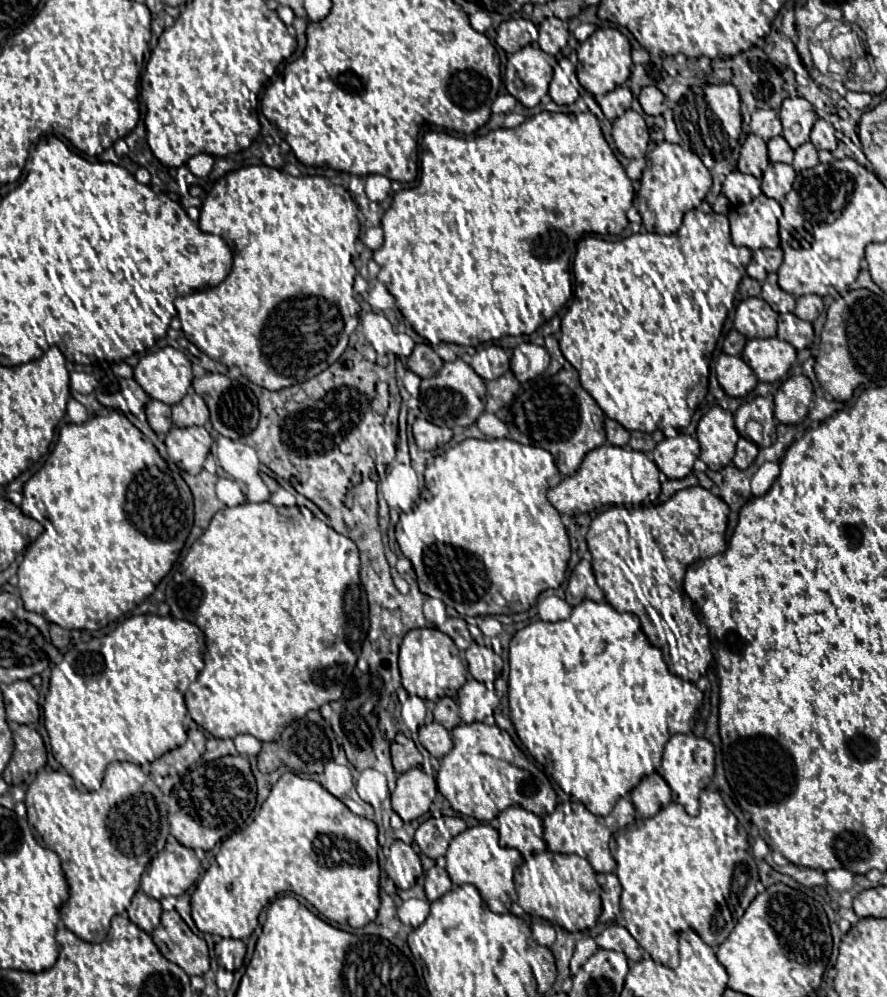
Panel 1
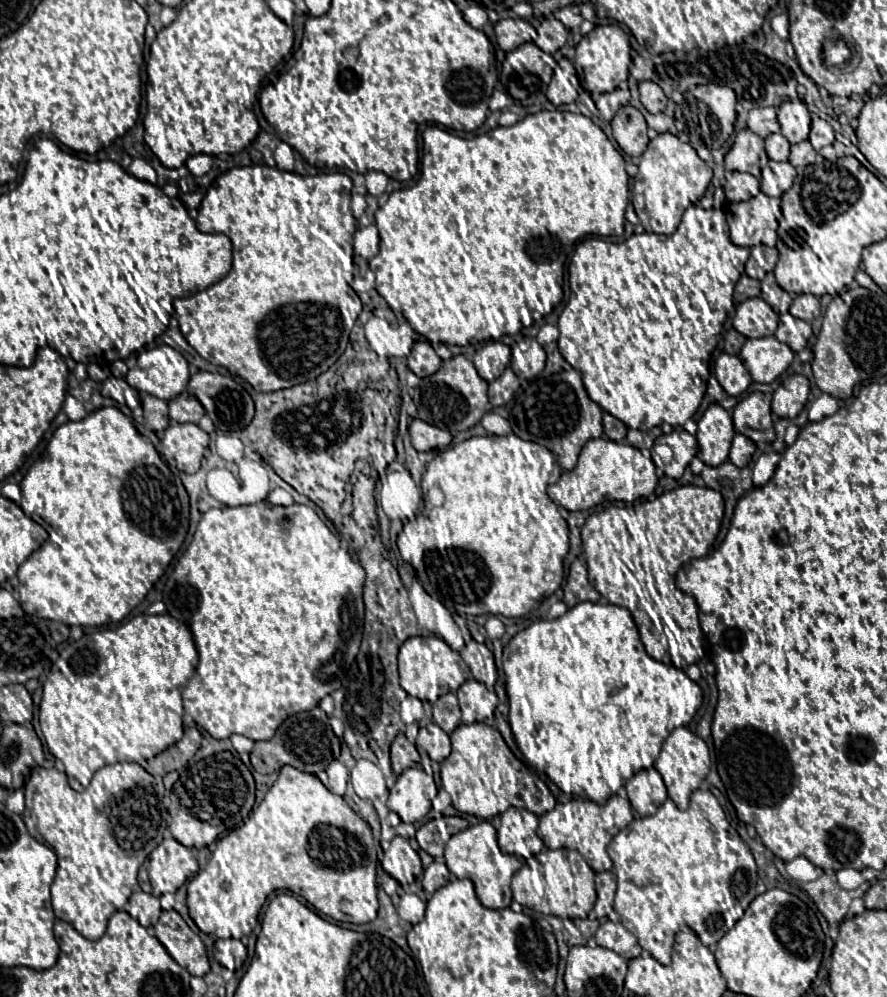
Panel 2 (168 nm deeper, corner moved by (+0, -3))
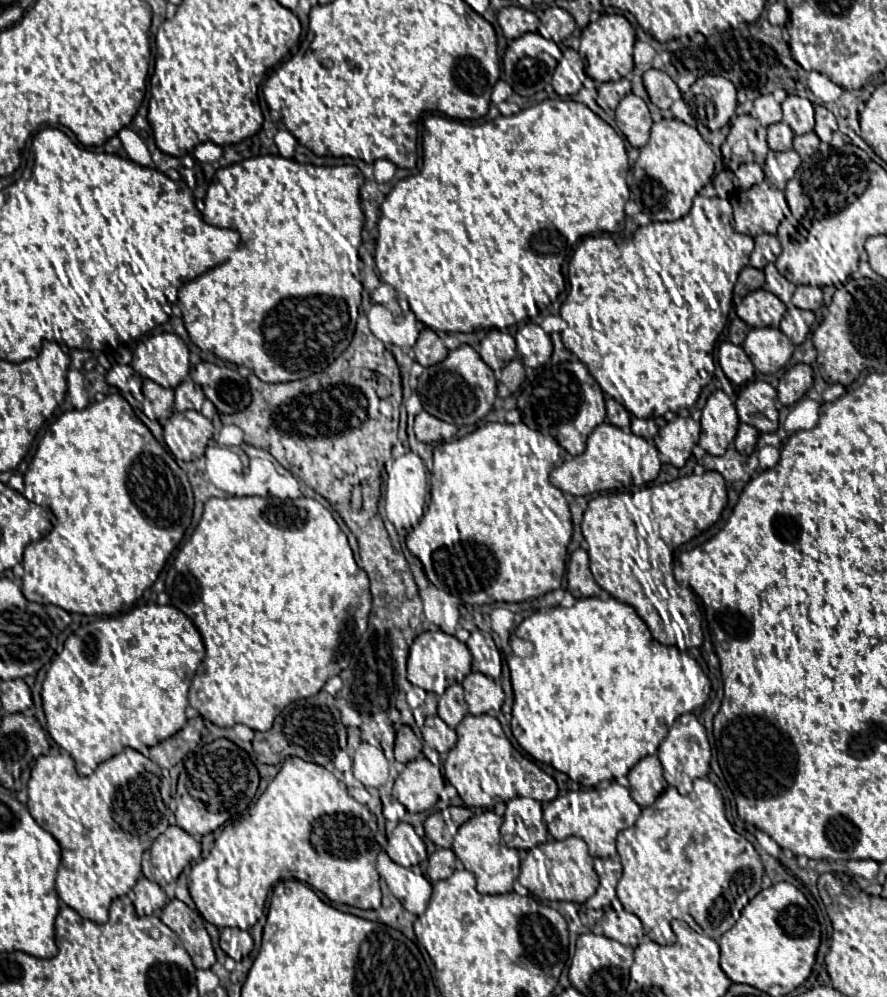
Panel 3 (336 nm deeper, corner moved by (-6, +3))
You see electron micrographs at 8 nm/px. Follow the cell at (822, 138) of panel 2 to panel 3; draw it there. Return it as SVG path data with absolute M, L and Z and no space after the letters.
M816 105L816 127L814 127L814 133L820 137L820 141L826 141L830 143L832 139L832 133L836 131L836 117L822 105Z

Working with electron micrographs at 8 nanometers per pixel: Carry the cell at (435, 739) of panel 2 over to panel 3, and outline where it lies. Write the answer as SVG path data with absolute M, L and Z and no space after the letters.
M438 715L426 717L426 725L422 727L424 743L436 749L438 753L448 753L456 745L456 731L450 729Z

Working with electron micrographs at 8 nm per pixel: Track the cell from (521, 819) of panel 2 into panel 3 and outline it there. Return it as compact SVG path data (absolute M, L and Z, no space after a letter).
M516 797L506 803L500 835L508 847L534 849L548 839L548 827L542 819L542 807L536 799Z

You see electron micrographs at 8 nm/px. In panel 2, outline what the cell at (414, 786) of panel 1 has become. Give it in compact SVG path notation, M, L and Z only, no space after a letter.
M412 767L398 775L396 785L390 789L388 809L398 813L404 823L416 823L430 811L437 793L434 779L422 769Z

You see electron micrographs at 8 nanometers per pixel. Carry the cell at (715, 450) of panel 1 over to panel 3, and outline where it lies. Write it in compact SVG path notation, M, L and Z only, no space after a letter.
M716 389L708 397L702 409L700 425L702 431L700 431L698 445L710 455L724 455L728 445L736 437L740 419L736 415L736 407L732 399L722 389Z

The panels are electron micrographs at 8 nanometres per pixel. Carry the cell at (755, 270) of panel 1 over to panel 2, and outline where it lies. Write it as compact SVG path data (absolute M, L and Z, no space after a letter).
M751 247L750 257L748 259L748 263L746 263L746 275L748 275L748 277L752 277L752 279L760 279L760 281L762 281L766 273L772 271L766 271L766 269L764 269L764 267L762 267L754 257L752 257L752 249L754 249L754 247Z

